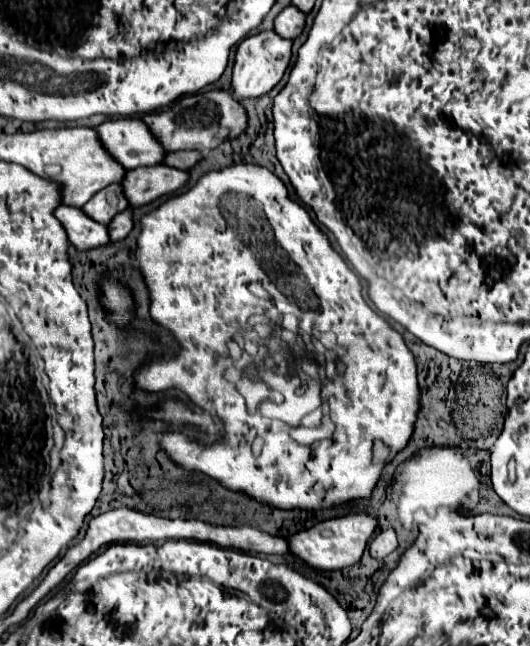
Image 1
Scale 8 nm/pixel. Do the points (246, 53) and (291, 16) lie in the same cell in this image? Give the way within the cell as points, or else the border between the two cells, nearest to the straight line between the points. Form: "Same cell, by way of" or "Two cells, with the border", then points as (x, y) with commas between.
Two cells, with the border (273, 30), (279, 36), (282, 36), (283, 38), (293, 41)

